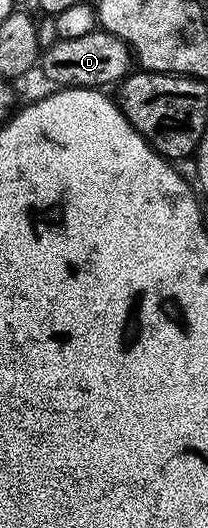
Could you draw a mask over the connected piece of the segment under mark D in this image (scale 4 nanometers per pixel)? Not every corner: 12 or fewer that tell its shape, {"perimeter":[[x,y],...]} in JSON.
{"perimeter":[[105,30],[58,38],[38,70],[51,85],[103,89],[133,52]]}

